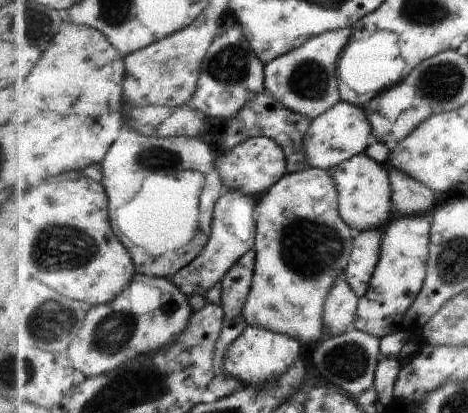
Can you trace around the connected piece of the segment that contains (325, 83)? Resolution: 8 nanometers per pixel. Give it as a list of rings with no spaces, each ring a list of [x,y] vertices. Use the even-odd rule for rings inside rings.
[[[352,28],[324,33],[266,65],[267,92],[288,109],[310,117],[313,121],[326,114],[343,101],[339,62],[353,34]]]

